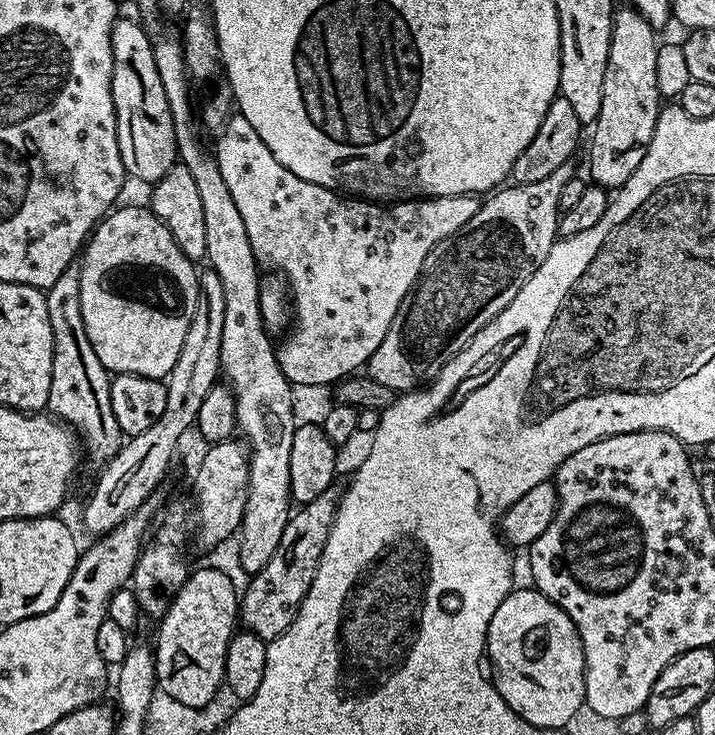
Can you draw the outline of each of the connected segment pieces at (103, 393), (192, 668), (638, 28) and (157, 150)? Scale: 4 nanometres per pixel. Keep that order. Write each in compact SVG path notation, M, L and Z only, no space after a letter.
M79 267L62 270L58 282L46 289L46 314L50 314L52 327L52 385L47 411L75 429L83 443L84 440L88 443L96 466L103 466L119 452L122 433L118 422L114 422L114 410L110 406L110 373L98 362L98 354L94 354L94 346L90 346L90 338L86 338Z
M200 568L189 575L188 580L183 587L180 588L178 594L172 599L172 605L164 616L159 617L158 624L160 629L156 632L156 644L154 643L154 651L156 654L156 682L159 691L165 692L175 701L180 702L182 706L190 706L196 708L204 708L212 698L216 691L219 690L221 684L224 683L224 671L226 670L226 650L230 646L232 637L238 628L238 588L236 592L236 584L223 572L220 568Z
M632 6L617 7L612 18L610 58L606 62L606 78L602 82L602 110L591 125L592 145L588 156L592 159L591 179L600 187L615 190L626 178L638 170L646 150L654 138L654 126L662 107L658 90L657 29Z
M117 19L112 34L112 57L114 58L112 97L116 111L118 150L122 154L124 171L129 177L137 176L138 179L145 180L148 186L153 186L178 163L174 118L170 110L170 102L167 101L166 90L163 89L162 79L155 65L153 41L148 40L147 34L134 21Z

